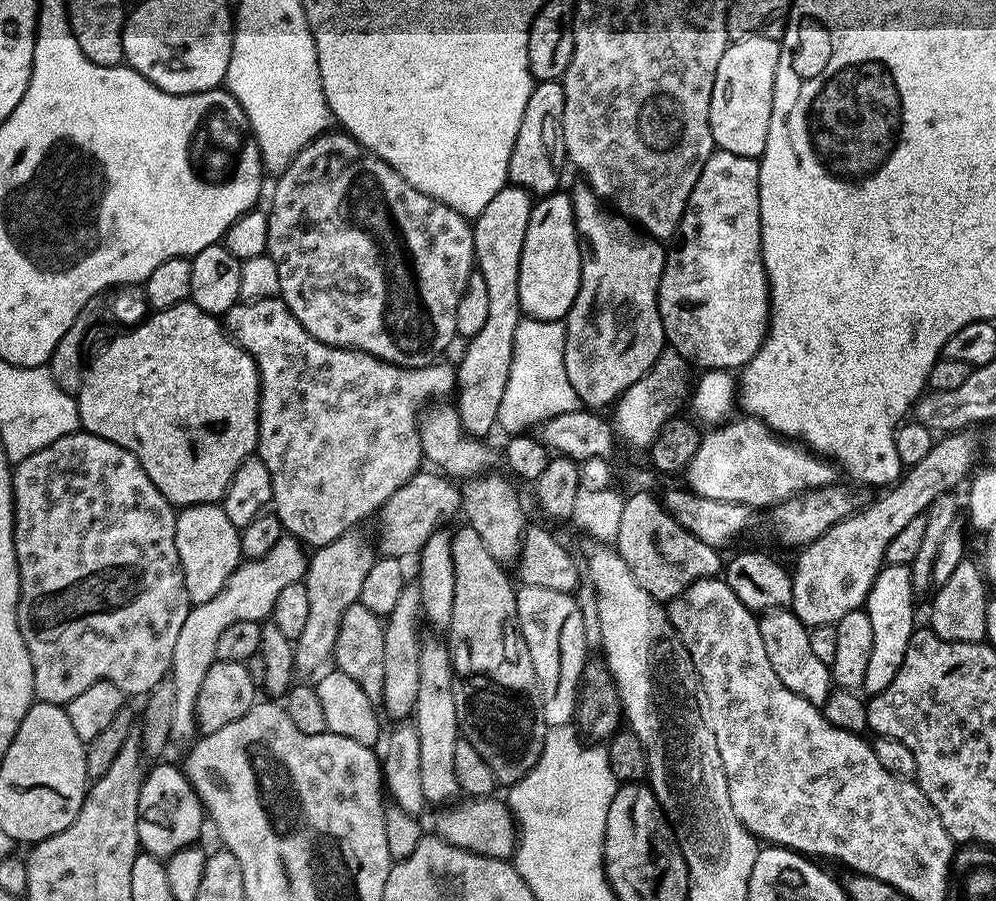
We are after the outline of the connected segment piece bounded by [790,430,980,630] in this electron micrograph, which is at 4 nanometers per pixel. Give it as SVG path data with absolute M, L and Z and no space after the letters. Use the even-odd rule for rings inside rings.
M961 430L941 435L933 443L930 454L926 454L922 462L911 465L894 486L881 491L877 495L880 497L873 504L868 504L865 508L863 505L842 522L830 526L826 534L822 534L817 540L811 540L797 551L800 553L796 556L796 565L791 565L790 568L792 574L790 610L809 630L827 624L837 624L842 618L846 618L846 614L859 612L865 607L872 583L876 581L881 568L885 567L884 555L886 546L890 546L890 538L894 538L894 534L899 534L912 519L924 515L930 502L934 502L934 498L938 498L943 492L956 490L960 483L963 485L973 475L977 467L976 459L980 456L980 436L976 432L979 431Z

